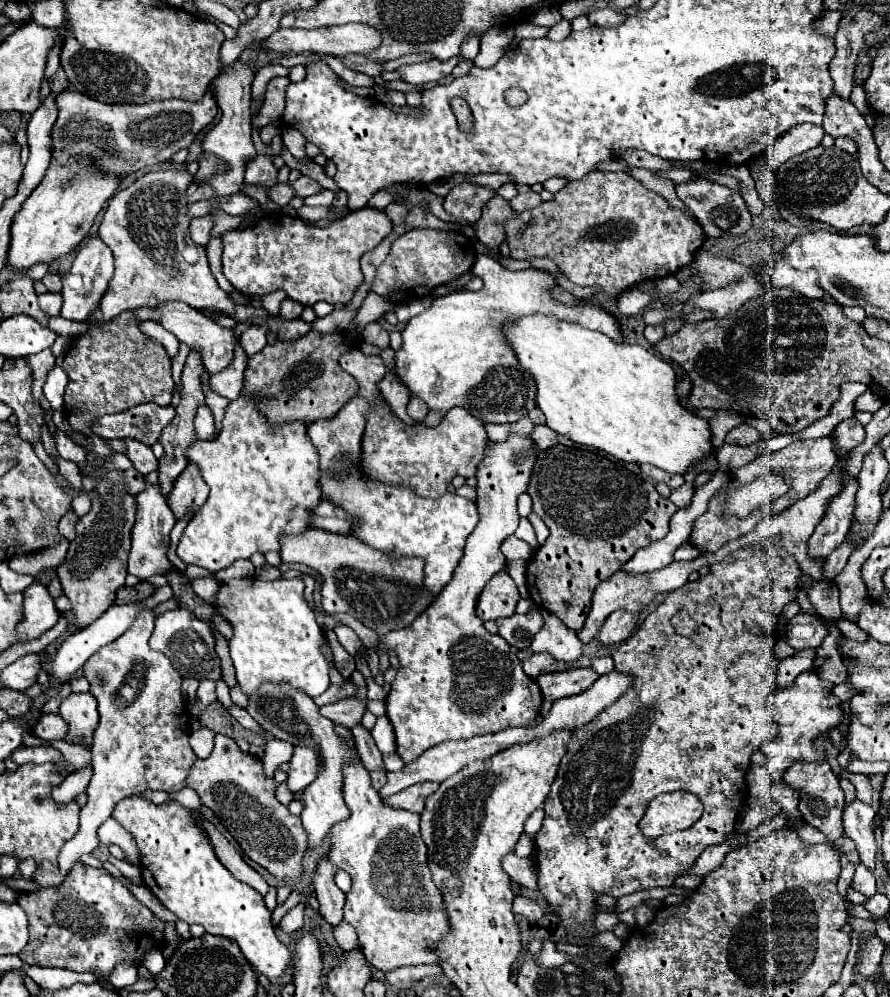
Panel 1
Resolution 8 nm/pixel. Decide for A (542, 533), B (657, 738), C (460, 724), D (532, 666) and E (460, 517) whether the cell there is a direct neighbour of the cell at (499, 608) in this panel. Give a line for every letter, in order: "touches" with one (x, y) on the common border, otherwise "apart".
A: apart
B: apart
C: touches (481, 592)
D: apart
E: apart

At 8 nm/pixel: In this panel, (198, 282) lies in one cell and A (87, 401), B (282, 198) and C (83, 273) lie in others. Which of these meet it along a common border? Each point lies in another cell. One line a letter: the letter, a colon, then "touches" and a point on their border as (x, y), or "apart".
A: touches (114, 317)
B: apart
C: touches (114, 267)

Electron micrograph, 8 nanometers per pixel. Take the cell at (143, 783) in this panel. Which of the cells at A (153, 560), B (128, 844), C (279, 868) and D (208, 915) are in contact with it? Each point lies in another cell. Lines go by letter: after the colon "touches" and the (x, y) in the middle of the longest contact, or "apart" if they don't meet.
A: apart
B: touches (97, 830)
C: touches (188, 772)
D: touches (123, 799)

